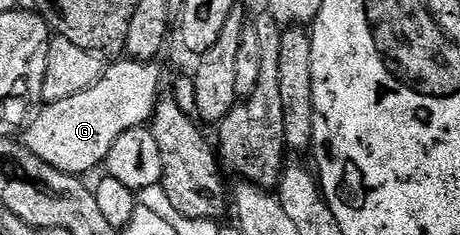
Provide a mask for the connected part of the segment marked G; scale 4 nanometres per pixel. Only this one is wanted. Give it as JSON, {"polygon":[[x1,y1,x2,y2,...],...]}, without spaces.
{"polygon":[[125,61,118,62,115,66,107,65,103,69,102,79,96,84,92,84,92,88,88,88,76,96,68,96,68,100,43,105,31,117,24,130,24,134,26,133,24,145,30,149,30,153,40,156,40,160,44,160,44,164,52,164,52,168,56,168,60,172,86,176,89,170,94,170,97,166,99,169,105,163,112,144,116,144,116,140,120,140,120,136,124,132,145,127,154,115,154,105,158,103,160,97,158,89,162,86,162,70,154,62]]}

